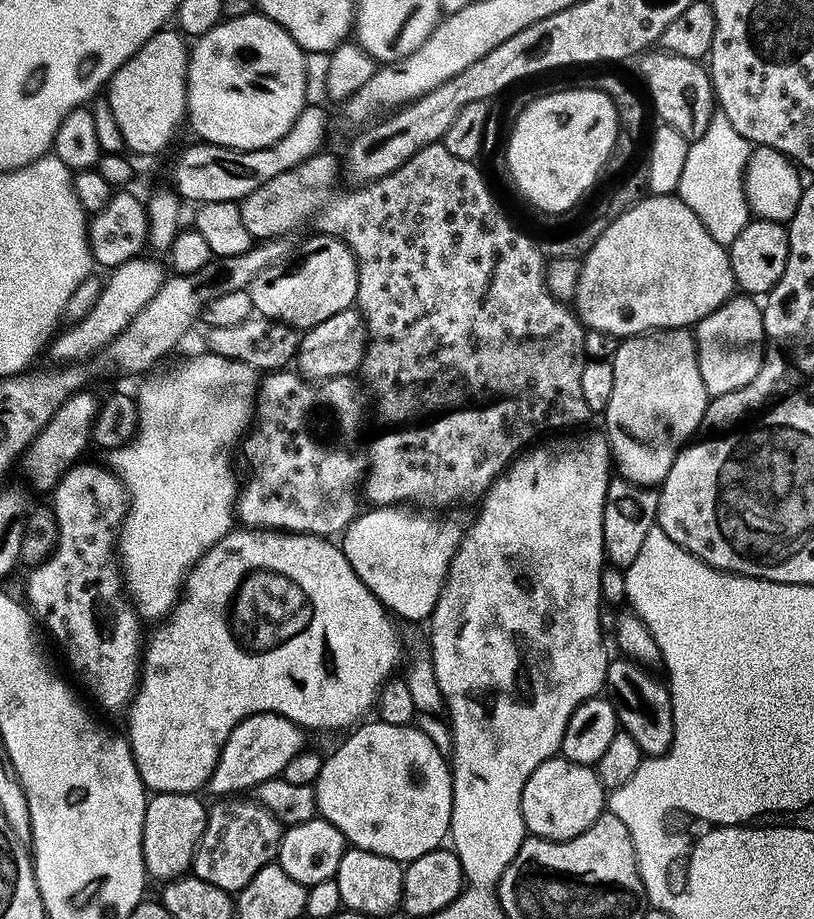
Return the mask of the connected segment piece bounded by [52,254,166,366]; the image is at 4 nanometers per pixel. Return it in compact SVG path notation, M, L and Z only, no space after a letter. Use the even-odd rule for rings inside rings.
M141 254L122 262L107 273L108 281L103 281L100 291L96 294L96 300L87 309L88 313L53 342L52 356L57 365L75 364L96 355L126 328L134 314L138 314L138 310L142 310L142 306L146 306L146 302L150 302L154 294L158 294L166 279L166 271L164 272L158 261L147 260L146 256Z

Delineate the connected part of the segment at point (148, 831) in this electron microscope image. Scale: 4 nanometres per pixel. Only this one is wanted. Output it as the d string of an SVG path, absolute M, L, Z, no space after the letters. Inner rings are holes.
M158 792L149 795L142 822L144 871L159 882L176 880L191 869L198 842L206 830L208 808L191 792Z

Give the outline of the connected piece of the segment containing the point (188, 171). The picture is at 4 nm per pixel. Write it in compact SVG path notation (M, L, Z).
M305 106L294 126L278 138L270 146L262 146L258 150L238 150L227 148L207 142L195 142L176 160L172 168L171 187L180 197L181 201L193 200L193 205L199 206L206 202L242 201L262 182L270 182L270 178L282 174L285 170L297 168L302 161L315 156L325 147L324 135L328 132L328 116L323 107Z

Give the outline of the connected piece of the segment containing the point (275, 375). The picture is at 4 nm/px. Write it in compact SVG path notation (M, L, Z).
M296 370L270 372L259 381L254 423L242 444L248 459L248 481L245 484L243 481L234 505L243 527L304 532L325 538L339 537L348 529L362 508L362 481L366 471L366 452L362 444L360 448L365 393L354 381L352 376L306 380Z

